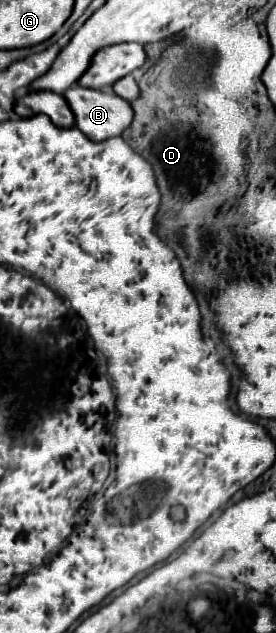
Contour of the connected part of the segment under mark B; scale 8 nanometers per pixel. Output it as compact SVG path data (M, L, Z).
M70 86L64 94L64 100L68 108L74 114L74 126L86 134L92 142L102 142L112 136L120 136L132 122L132 108L126 100L120 100L116 94L110 90L92 90L92 88L82 88L82 86Z

